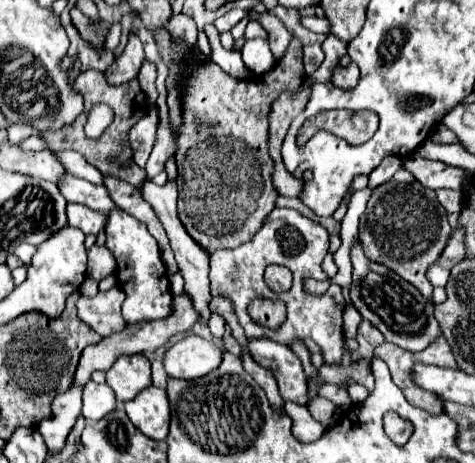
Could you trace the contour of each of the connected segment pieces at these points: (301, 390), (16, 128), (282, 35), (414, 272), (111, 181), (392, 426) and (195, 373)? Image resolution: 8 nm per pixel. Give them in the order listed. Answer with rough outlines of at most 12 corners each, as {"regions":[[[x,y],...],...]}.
{"regions":[[[250,341],[282,399],[308,405],[304,367],[290,347]],[[30,125],[8,126],[8,141],[18,145],[32,134]],[[250,13],[268,31],[276,59],[284,55],[292,35],[270,13]],[[392,179],[360,217],[364,255],[428,299],[450,233],[436,193]],[[102,175],[110,199],[148,225],[168,275],[176,273],[174,253],[152,207],[140,191],[118,177]],[[389,411],[384,431],[396,445],[406,445],[412,423]],[[186,335],[164,355],[172,377],[196,379],[222,361],[222,349]]]}

